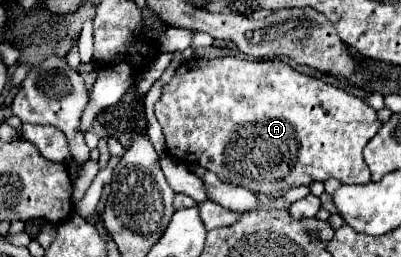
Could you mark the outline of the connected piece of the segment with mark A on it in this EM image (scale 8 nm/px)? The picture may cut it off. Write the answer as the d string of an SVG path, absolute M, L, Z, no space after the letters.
M236 56L214 58L214 60L192 58L184 64L180 64L178 70L174 72L172 80L162 88L162 96L154 104L154 112L156 112L156 118L162 126L162 132L166 136L166 148L174 158L198 164L198 166L214 172L222 182L230 182L230 184L236 184L236 186L242 186L242 188L250 190L252 194L266 194L270 198L280 198L286 190L310 184L314 180L324 182L328 178L336 178L342 184L368 184L370 182L370 170L368 170L368 166L362 158L362 150L368 144L368 140L382 126L382 122L376 116L376 110L370 108L362 98L356 98L354 94L338 90L332 84L326 84L326 82L314 78L314 76L300 74L290 64L286 64L282 60L242 60L242 58L236 58Z

